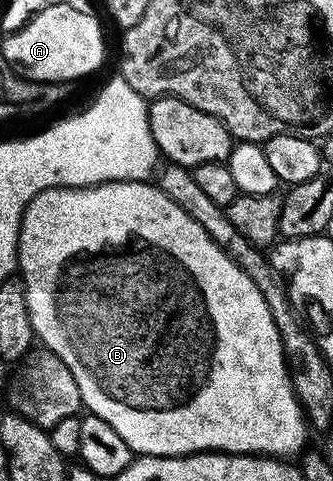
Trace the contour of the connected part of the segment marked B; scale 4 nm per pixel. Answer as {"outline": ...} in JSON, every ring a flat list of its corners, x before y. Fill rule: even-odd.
{"outline":[[118,180,103,184,91,184,88,188,47,188,45,192,37,194,24,207,20,233,16,243,16,258,19,275,23,276,26,286,26,306,30,310,30,322,36,331,36,340,48,351,58,354,58,358,62,358,62,362,66,362,70,374,74,374,74,382,78,382,81,405,89,413,102,418,103,422,108,422,118,432,123,442,126,442,126,446,132,449,133,453,140,456,190,456,193,452,231,452,233,454,255,454,273,458,299,457,305,451,306,445,304,443,308,440,310,425,303,408,300,407,300,401,296,398,296,392,292,388,292,379,288,377,288,367,284,361,284,347,280,341,278,330,274,326,274,318,270,314,258,286,254,286,254,282,250,282,250,278,246,278,244,271,212,241,210,234,206,234,206,230,202,230,202,226,198,226,198,222,194,222,194,218,190,218,190,214,186,214,186,210,174,206,174,202,170,202,170,198,166,198,166,194,162,194,159,187,152,185,151,188,150,185,151,183,148,182]]}

